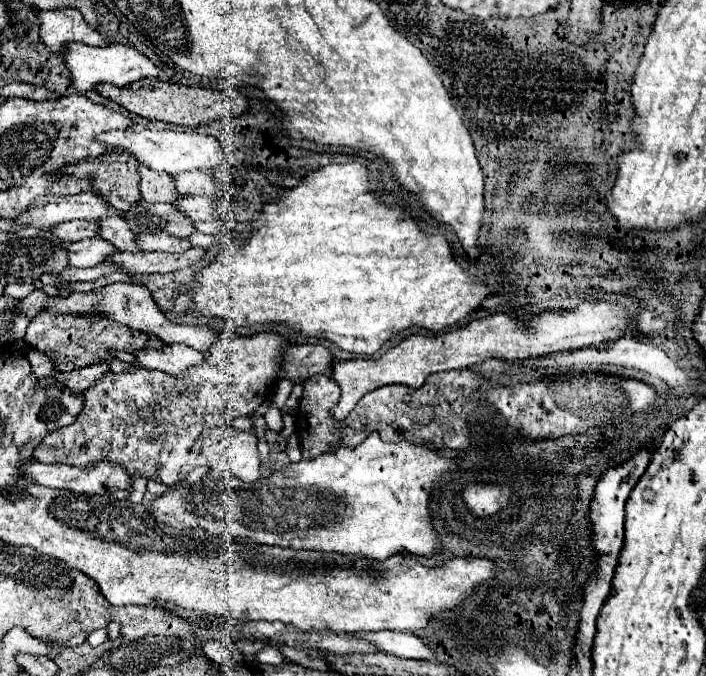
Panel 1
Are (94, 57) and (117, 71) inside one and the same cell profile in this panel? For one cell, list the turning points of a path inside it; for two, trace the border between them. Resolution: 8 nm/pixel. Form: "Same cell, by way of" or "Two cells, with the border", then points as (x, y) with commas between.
Same cell, by way of (106, 67)

